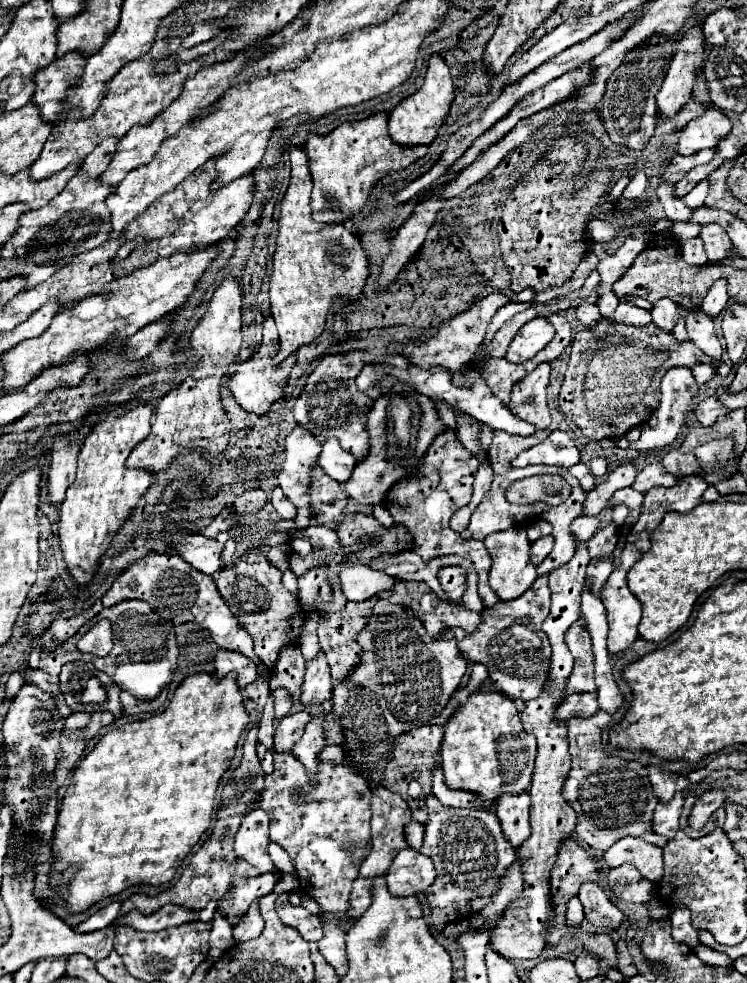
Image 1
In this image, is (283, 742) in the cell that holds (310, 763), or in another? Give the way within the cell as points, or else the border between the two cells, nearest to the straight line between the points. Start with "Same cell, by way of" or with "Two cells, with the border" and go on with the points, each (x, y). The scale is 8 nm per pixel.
Two cells, with the border (291, 753), (292, 748), (302, 738), (305, 727), (311, 720), (311, 713), (303, 711)

